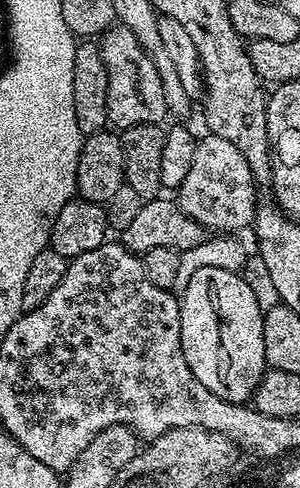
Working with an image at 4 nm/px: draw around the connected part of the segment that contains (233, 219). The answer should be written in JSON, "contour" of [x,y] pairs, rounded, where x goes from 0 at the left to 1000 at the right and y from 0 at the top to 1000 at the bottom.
{"contour":[[[677,277],[653,299],[653,324],[627,340],[627,359],[587,389],[587,416],[627,447],[680,461],[713,480],[793,480],[803,467],[830,469],[867,404],[840,348],[813,332],[813,316],[747,283]]]}

